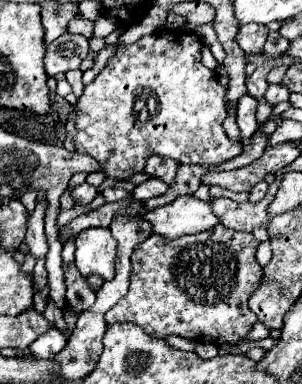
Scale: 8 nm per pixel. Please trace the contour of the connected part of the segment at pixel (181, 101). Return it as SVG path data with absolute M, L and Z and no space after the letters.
M160 30L156 34L142 36L134 44L118 44L104 70L84 88L82 98L78 98L74 110L76 150L90 154L102 164L104 174L114 178L128 178L130 174L142 172L146 158L152 154L204 168L212 168L242 154L242 146L234 146L222 130L222 122L226 118L224 86L218 82L216 72L202 64L200 50L202 42L190 30Z

